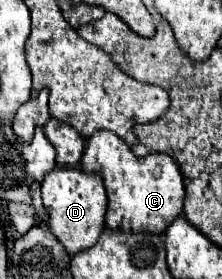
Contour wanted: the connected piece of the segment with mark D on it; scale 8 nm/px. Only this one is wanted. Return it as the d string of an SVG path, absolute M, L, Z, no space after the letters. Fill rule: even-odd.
M56 165L42 181L42 201L50 213L48 227L70 255L96 243L100 229L104 229L106 215L106 189L98 173L86 173L80 167Z

